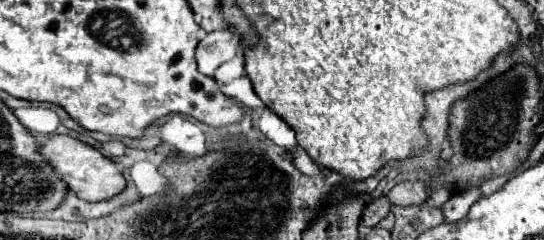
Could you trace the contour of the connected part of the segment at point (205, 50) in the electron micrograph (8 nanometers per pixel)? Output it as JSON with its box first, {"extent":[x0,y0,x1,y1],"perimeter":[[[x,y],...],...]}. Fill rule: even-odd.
{"extent":[196,31,240,75],"perimeter":[[[212,31],[208,33],[196,47],[198,71],[204,75],[214,75],[214,71],[228,59],[232,59],[240,51],[240,39],[228,31]]]}

